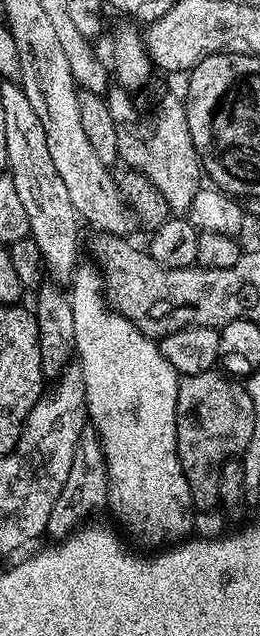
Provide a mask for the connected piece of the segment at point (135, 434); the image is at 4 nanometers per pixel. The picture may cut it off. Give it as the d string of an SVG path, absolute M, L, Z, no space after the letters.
M80 264L74 272L73 282L69 287L71 306L73 307L73 335L75 336L75 357L79 370L83 372L85 383L85 395L87 396L87 415L90 424L96 433L99 434L99 442L103 445L103 454L107 460L107 505L111 513L131 533L139 533L143 541L163 541L159 543L178 543L188 536L191 529L191 520L197 516L196 510L191 504L191 492L189 483L183 474L181 459L177 451L177 391L179 390L180 374L161 355L158 344L152 338L147 337L129 319L122 314L112 310L103 292L103 274L99 272L94 264Z

